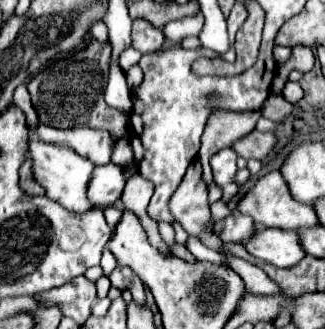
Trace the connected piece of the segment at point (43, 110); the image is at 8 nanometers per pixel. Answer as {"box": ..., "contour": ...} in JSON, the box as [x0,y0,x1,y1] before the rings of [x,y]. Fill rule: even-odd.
{"box":[27,40,129,140],"contour":[[[91,40],[85,50],[73,54],[71,58],[57,60],[45,72],[37,74],[27,84],[27,90],[31,94],[31,102],[39,116],[39,122],[55,128],[99,128],[113,132],[113,136],[117,136],[119,140],[127,138],[129,116],[117,108],[111,108],[103,98],[109,74],[109,54],[109,44]]]}

